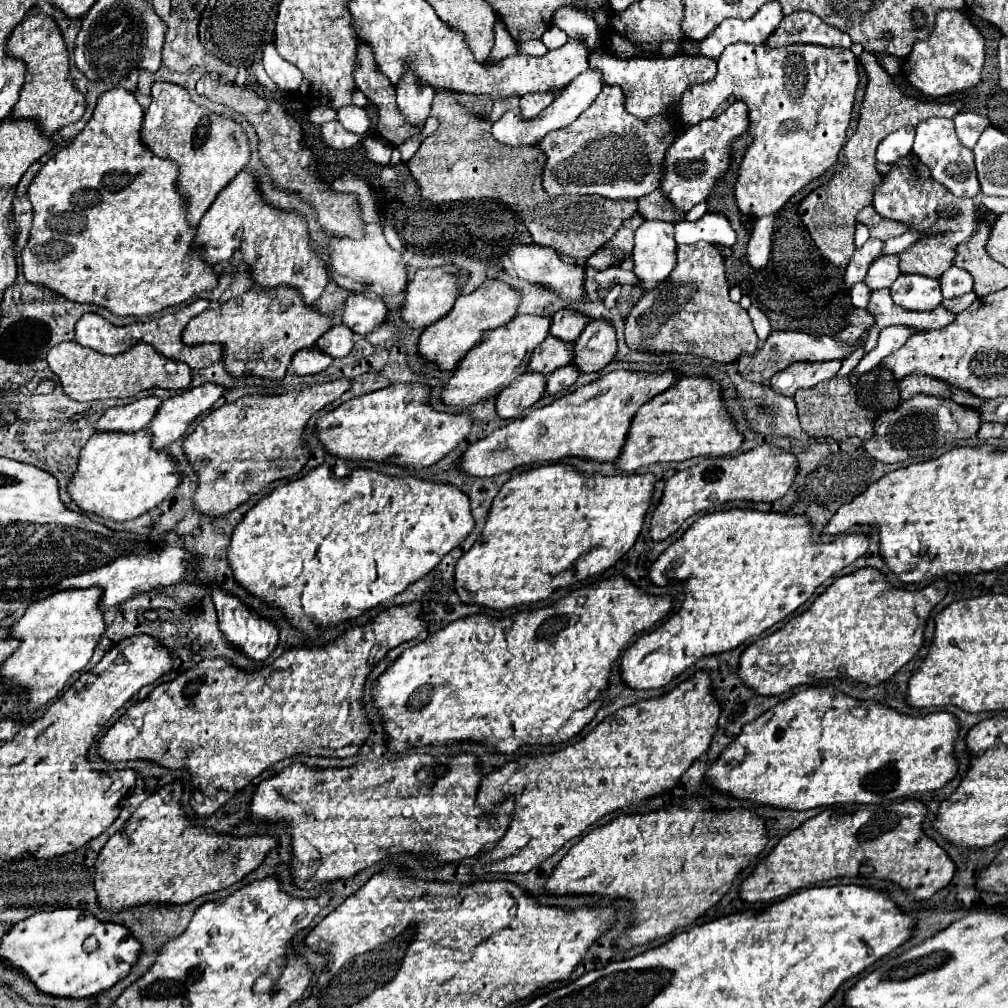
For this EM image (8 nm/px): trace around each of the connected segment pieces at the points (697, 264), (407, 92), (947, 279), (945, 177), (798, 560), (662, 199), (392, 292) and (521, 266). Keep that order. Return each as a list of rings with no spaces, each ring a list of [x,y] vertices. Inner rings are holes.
[[[698,242],[692,246],[678,246],[678,264],[672,270],[672,276],[668,276],[668,280],[664,280],[664,284],[660,284],[654,292],[644,292],[638,304],[630,310],[626,318],[626,344],[632,350],[642,352],[690,352],[716,362],[732,362],[740,354],[752,354],[758,348],[758,336],[748,312],[740,306],[740,302],[732,302],[728,292],[730,284],[726,280],[724,258],[712,244]]]
[[[404,76],[396,86],[396,102],[400,112],[408,118],[412,126],[420,126],[430,116],[430,104],[434,98],[434,88],[424,88],[416,84],[412,76]]]
[[[952,266],[952,268],[948,268],[948,272],[944,272],[940,276],[940,284],[942,284],[944,298],[956,298],[956,296],[962,296],[972,290],[972,276],[968,276],[968,272]]]
[[[928,118],[916,126],[916,140],[912,152],[930,168],[932,178],[944,184],[954,196],[968,196],[974,198],[980,192],[976,168],[974,168],[974,154],[966,146],[960,144],[954,132],[952,118]]]
[[[730,508],[730,510],[720,510],[720,512],[712,512],[712,514],[704,514],[700,516],[670,548],[666,548],[660,558],[652,564],[650,572],[648,572],[648,578],[658,584],[658,586],[668,586],[668,584],[676,584],[680,582],[682,584],[682,602],[678,606],[678,610],[666,620],[662,622],[656,630],[640,636],[622,656],[622,678],[624,682],[630,686],[630,688],[660,688],[660,686],[666,686],[668,682],[672,682],[682,670],[686,670],[688,666],[692,666],[698,658],[702,656],[710,656],[710,654],[718,654],[718,652],[726,652],[726,650],[732,650],[736,648],[738,644],[742,644],[744,640],[752,638],[752,636],[760,636],[764,630],[772,628],[776,622],[784,620],[786,616],[790,616],[794,610],[798,610],[798,606],[802,606],[814,592],[820,584],[824,584],[830,576],[838,574],[842,568],[850,566],[854,560],[858,560],[860,556],[864,556],[868,552],[868,536],[866,534],[848,534],[848,536],[842,536],[842,538],[836,538],[832,544],[816,544],[812,542],[812,530],[814,530],[814,524],[812,520],[808,520],[804,514],[790,514],[790,512],[760,512],[760,510],[752,510],[752,508]]]
[[[660,188],[638,200],[638,212],[646,220],[666,220],[672,224],[686,220],[686,214],[688,214],[688,212],[676,212],[672,208],[672,204],[668,204],[668,196],[664,196],[664,192],[660,192]]]
[[[366,224],[366,236],[360,240],[338,238],[330,240],[328,260],[330,278],[344,290],[362,292],[362,294],[378,294],[378,296],[404,296],[408,288],[408,268],[402,262],[402,250],[390,248],[386,242],[380,224]]]
[[[512,242],[506,250],[506,256],[514,264],[514,270],[518,272],[518,278],[550,286],[566,300],[580,300],[584,296],[584,268],[564,262],[560,256],[556,256],[554,248],[540,248],[538,244]]]

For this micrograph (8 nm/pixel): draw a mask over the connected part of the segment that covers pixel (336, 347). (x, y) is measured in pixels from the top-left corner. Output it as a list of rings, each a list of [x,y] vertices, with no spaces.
[[[338,324],[338,326],[332,326],[326,334],[322,334],[316,344],[322,352],[330,354],[332,358],[342,358],[350,354],[354,346],[352,338],[354,338],[354,332],[346,324]]]

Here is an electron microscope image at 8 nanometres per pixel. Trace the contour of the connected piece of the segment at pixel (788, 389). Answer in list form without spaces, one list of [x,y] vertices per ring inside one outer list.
[[[840,360],[790,364],[788,368],[784,368],[784,372],[776,372],[776,376],[772,376],[770,386],[776,392],[792,396],[798,388],[810,388],[810,386],[814,386],[818,382],[834,378],[838,374],[840,366],[842,366]]]

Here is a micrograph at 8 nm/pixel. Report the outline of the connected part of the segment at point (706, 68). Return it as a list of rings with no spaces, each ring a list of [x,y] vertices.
[[[606,50],[596,52],[596,56],[590,58],[590,68],[596,68],[604,72],[606,84],[618,84],[626,92],[626,108],[630,114],[646,120],[652,114],[660,114],[668,110],[670,106],[676,106],[680,102],[682,92],[700,82],[712,80],[716,74],[716,60],[706,56],[672,56],[672,58],[630,58],[620,60],[608,54]]]

